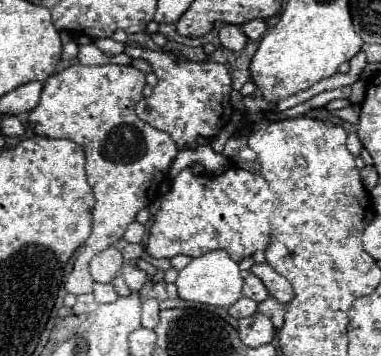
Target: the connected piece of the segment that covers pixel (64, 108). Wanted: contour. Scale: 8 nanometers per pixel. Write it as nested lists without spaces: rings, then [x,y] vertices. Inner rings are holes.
[[[72,64],[44,82],[40,104],[30,112],[30,126],[36,134],[68,138],[86,152],[86,176],[94,190],[96,206],[92,234],[84,250],[76,254],[72,274],[66,280],[66,292],[74,296],[92,292],[90,260],[120,240],[126,226],[134,222],[136,212],[160,196],[160,186],[168,178],[170,164],[178,154],[174,140],[166,132],[142,122],[134,112],[138,100],[142,100],[144,86],[146,74],[134,66]]]

